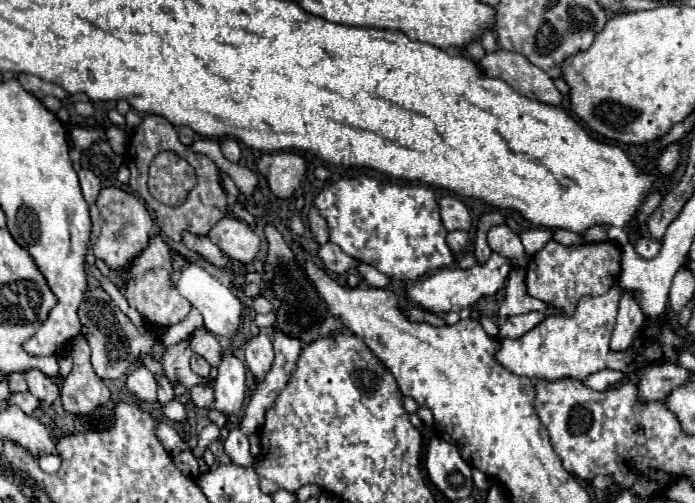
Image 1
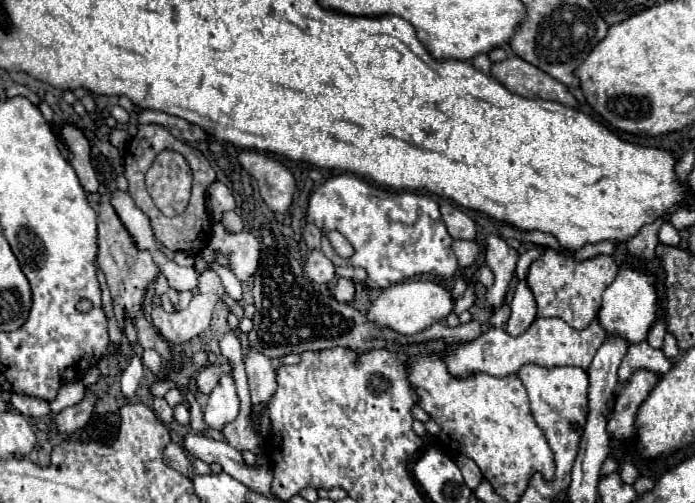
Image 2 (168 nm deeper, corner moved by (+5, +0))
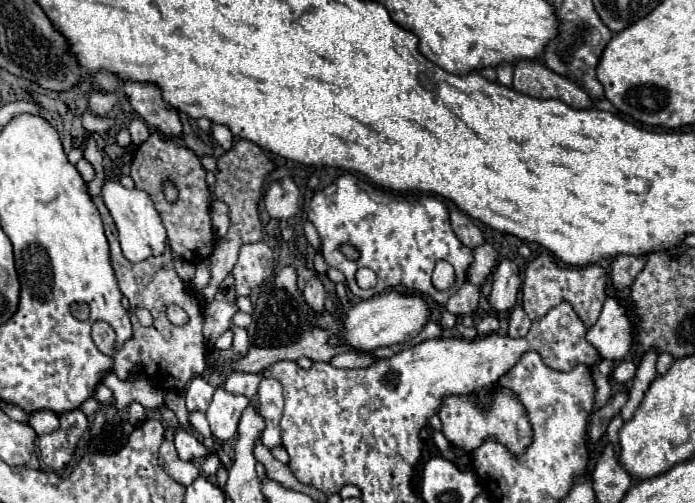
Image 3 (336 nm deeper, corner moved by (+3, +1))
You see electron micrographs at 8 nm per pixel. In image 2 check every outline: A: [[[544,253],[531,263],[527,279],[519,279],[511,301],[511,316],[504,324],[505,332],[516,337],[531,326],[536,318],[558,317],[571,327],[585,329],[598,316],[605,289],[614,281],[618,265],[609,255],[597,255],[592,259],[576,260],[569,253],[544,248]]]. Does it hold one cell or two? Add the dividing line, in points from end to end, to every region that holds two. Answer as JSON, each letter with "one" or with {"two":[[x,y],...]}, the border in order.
{"A":{"two":[[526,279],[525,282],[532,292],[538,317]]}}

